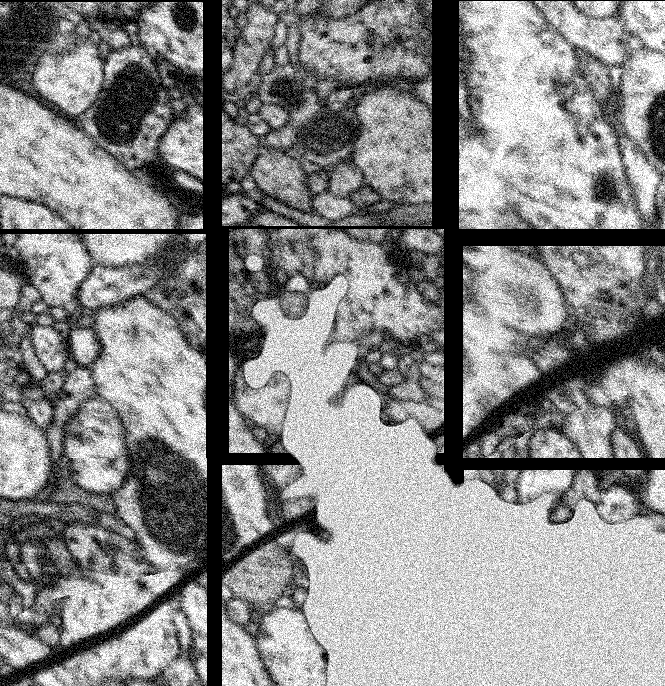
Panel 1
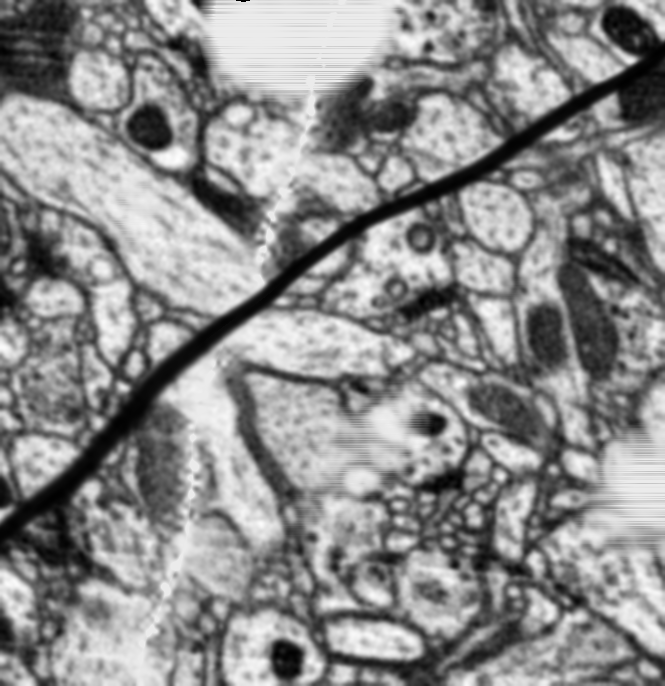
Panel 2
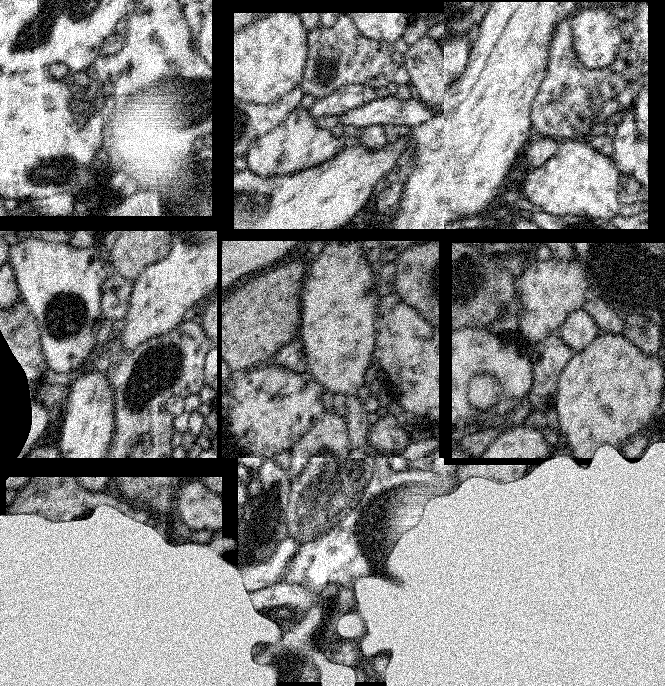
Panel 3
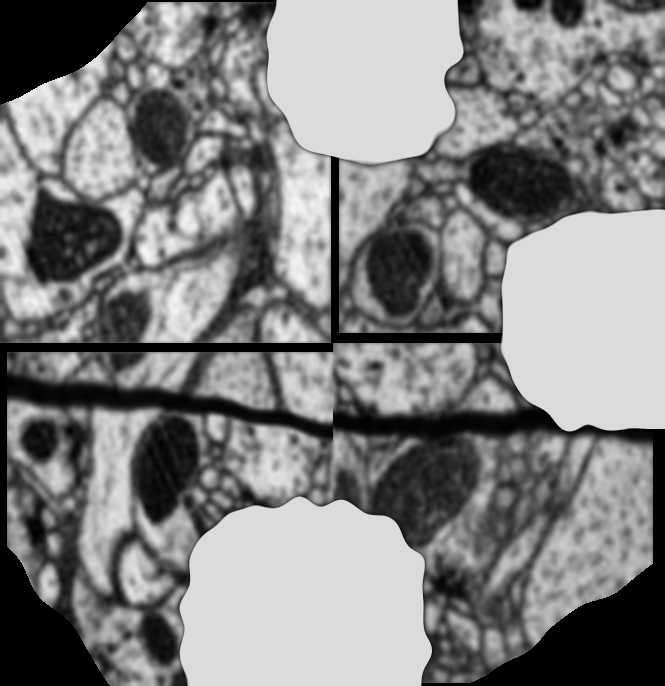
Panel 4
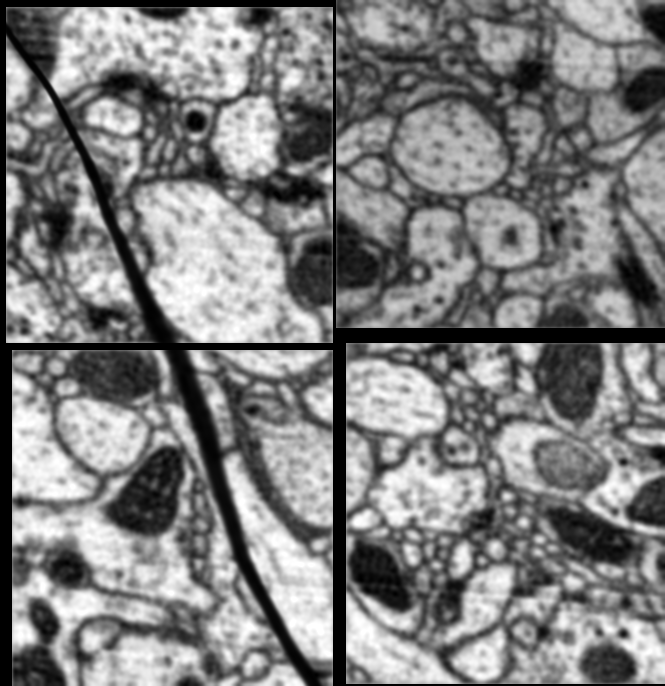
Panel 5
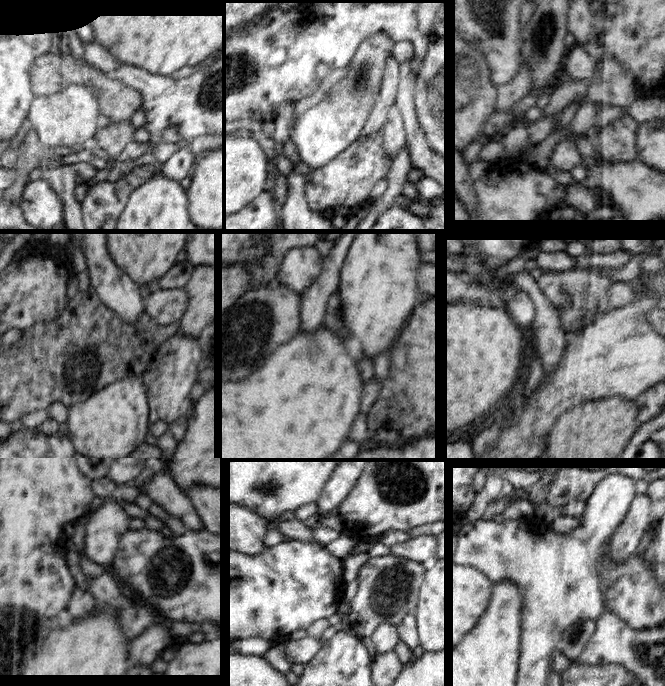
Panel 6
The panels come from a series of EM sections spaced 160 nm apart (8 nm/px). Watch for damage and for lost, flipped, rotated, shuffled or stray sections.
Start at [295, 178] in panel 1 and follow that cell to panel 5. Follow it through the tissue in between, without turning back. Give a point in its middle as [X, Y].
[381, 216]

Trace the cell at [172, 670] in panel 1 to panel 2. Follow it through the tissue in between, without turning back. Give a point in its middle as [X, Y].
[189, 681]

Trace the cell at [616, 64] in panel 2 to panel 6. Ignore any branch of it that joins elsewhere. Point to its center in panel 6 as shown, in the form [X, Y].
[68, 117]

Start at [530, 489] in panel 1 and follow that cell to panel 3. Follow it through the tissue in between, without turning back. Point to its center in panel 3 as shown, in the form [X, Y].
[199, 509]

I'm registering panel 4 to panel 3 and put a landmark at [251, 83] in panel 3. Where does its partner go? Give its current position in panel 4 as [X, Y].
[94, 179]

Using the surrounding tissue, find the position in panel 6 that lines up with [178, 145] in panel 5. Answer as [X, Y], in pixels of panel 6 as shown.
[125, 483]

